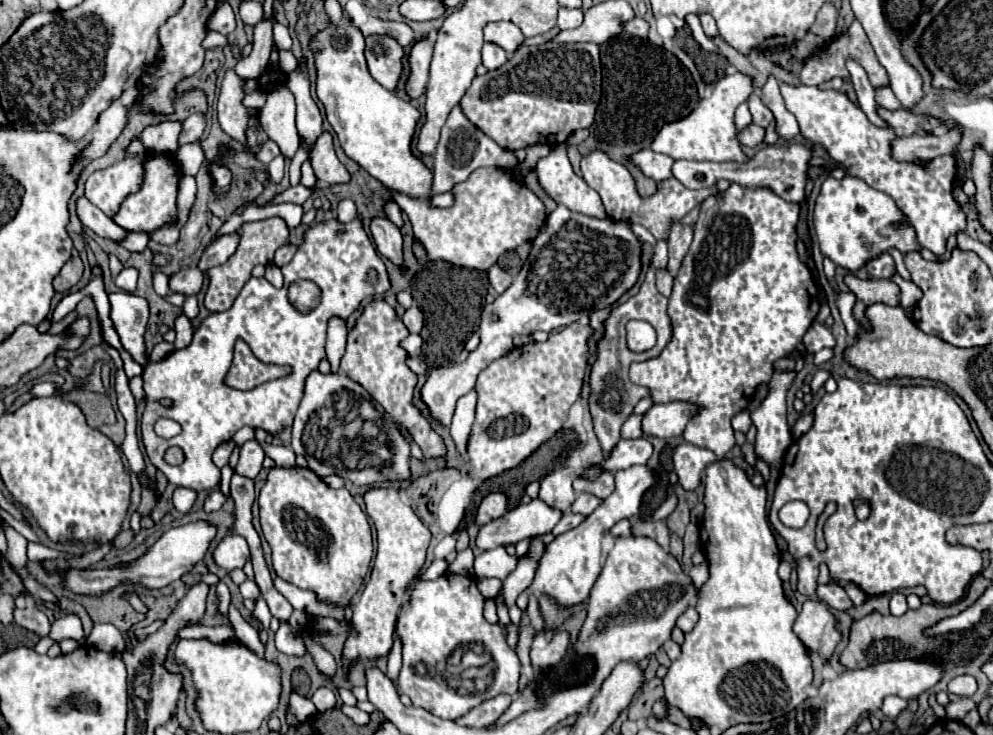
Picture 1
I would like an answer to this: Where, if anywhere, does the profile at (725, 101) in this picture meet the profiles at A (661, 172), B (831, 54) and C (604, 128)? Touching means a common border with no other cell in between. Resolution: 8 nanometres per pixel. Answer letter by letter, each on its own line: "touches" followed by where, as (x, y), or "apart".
A: touches (662, 153)
B: apart
C: touches (671, 121)

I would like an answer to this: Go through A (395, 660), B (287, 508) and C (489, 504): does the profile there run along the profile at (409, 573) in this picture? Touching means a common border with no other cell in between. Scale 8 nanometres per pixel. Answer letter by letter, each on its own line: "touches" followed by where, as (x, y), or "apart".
A: touches (391, 645)
B: touches (355, 597)
C: apart

